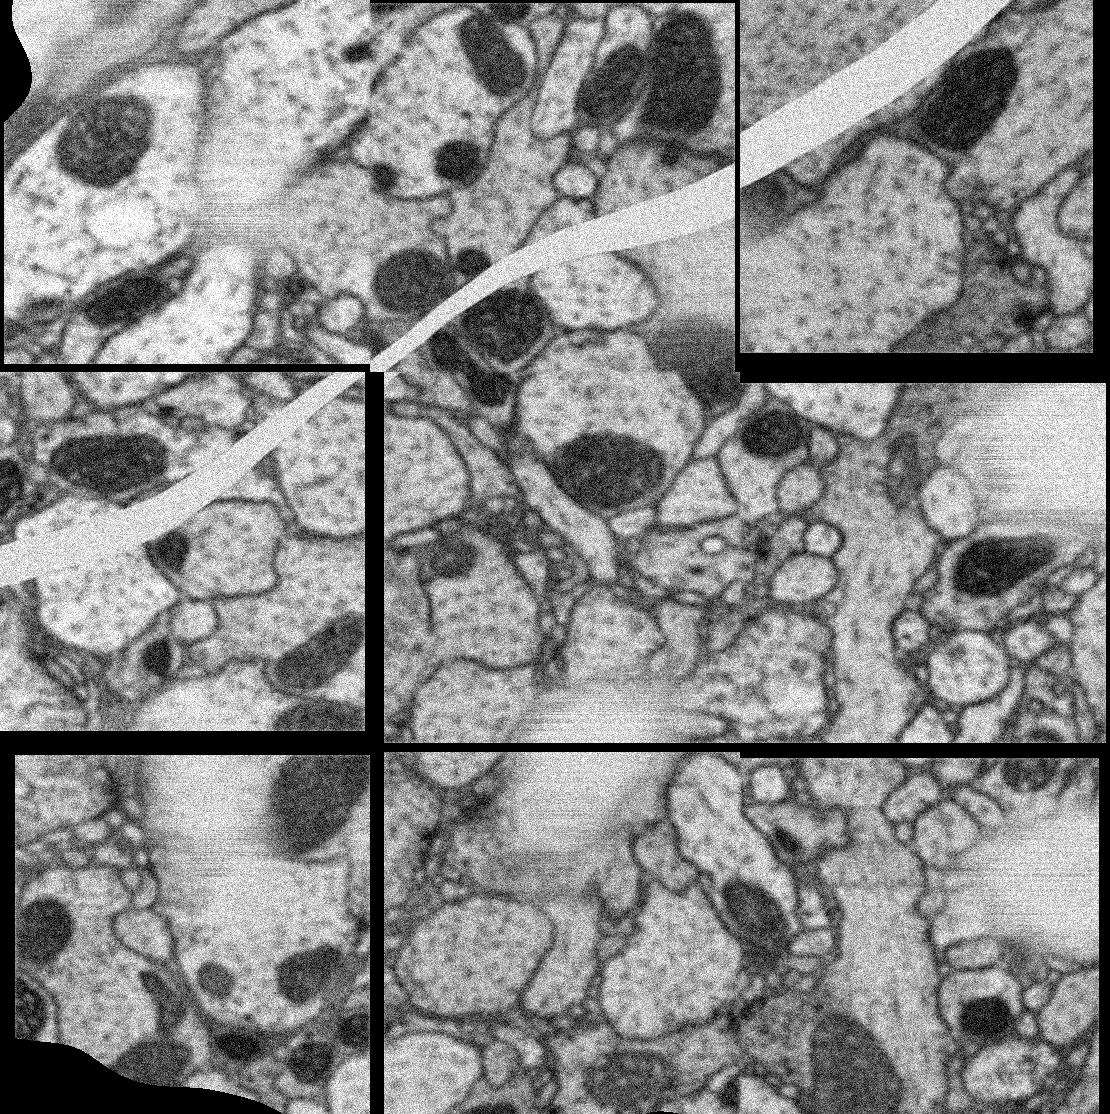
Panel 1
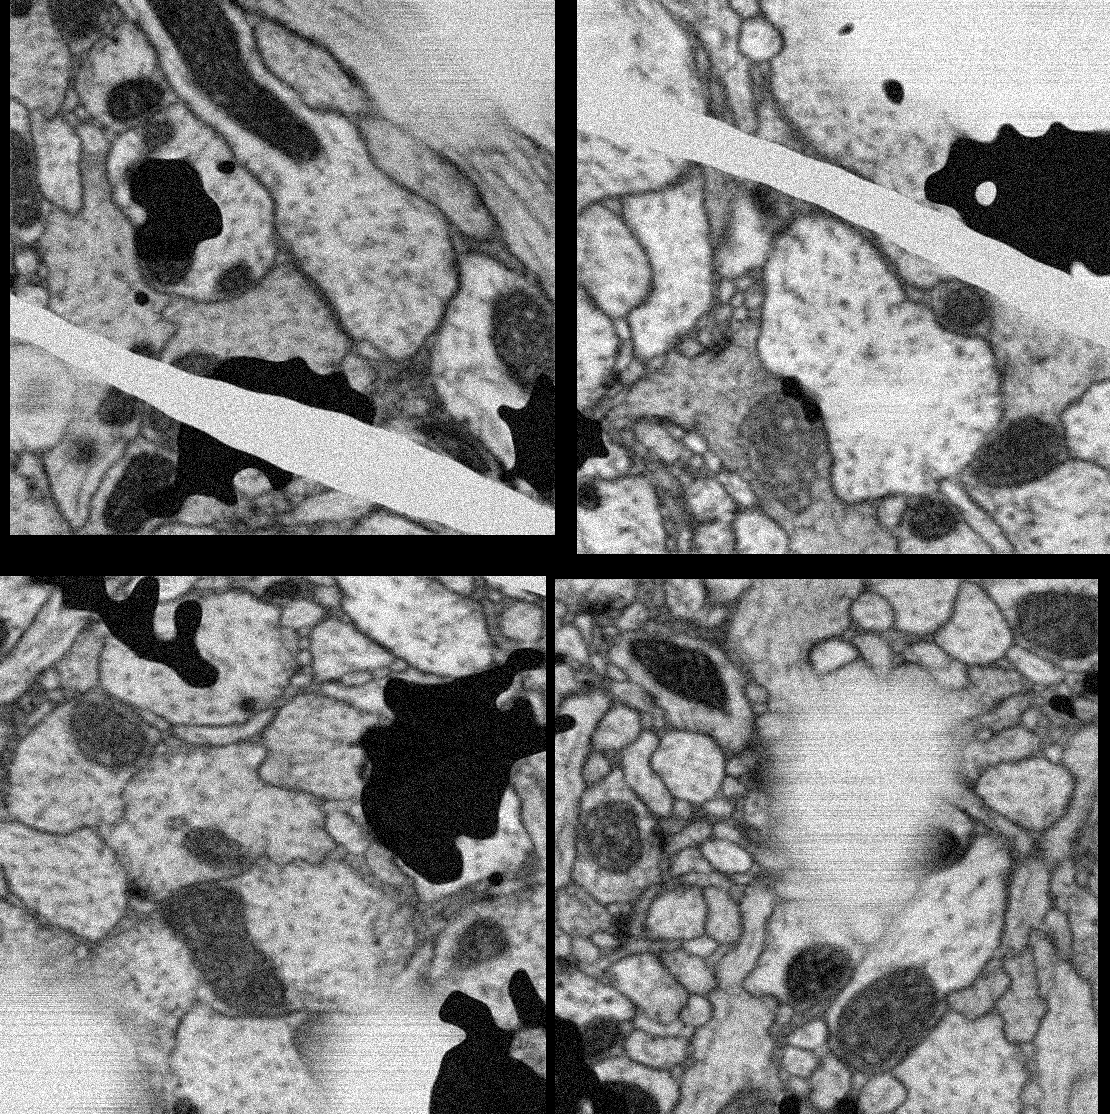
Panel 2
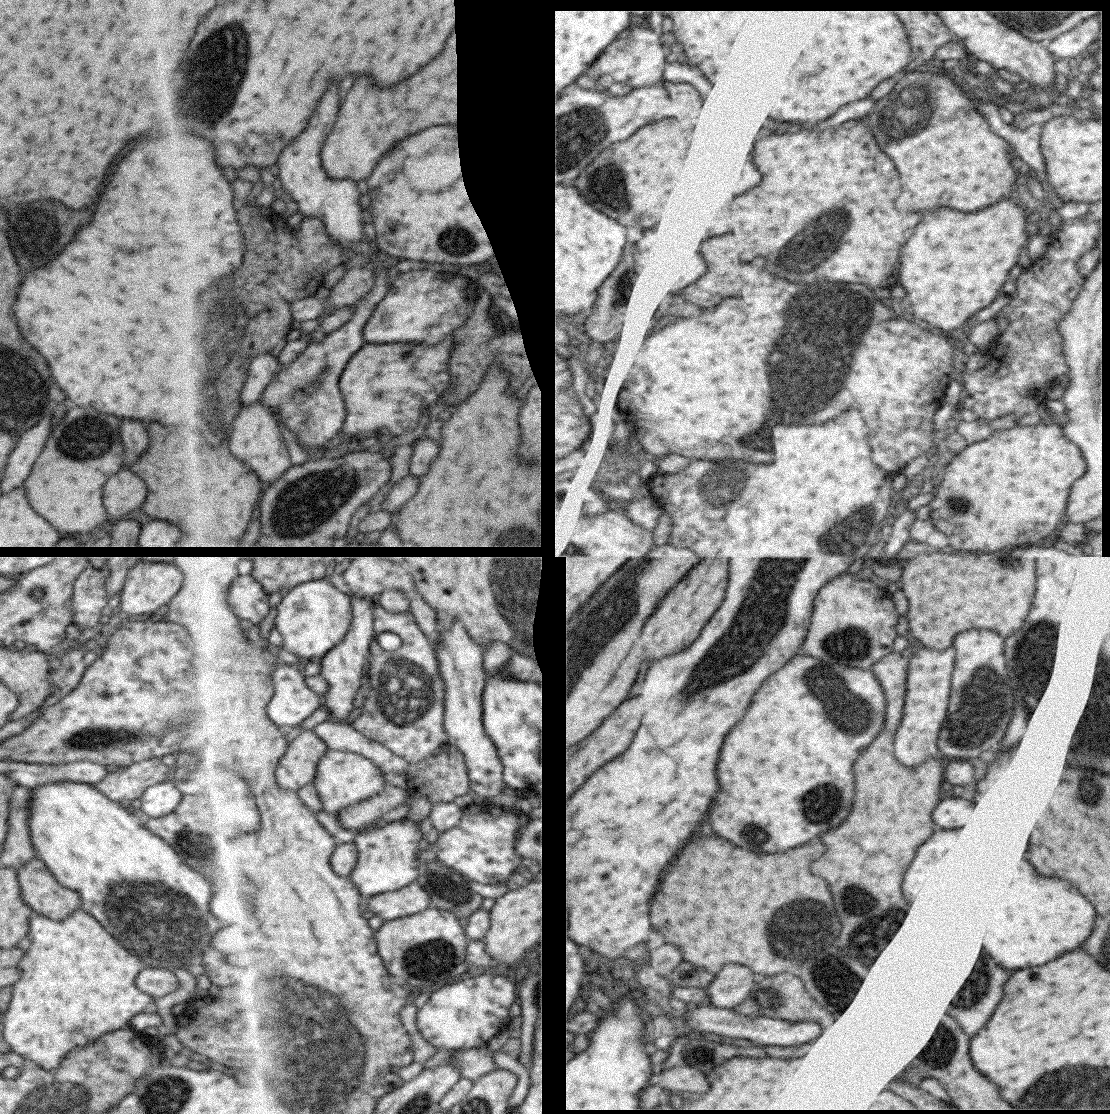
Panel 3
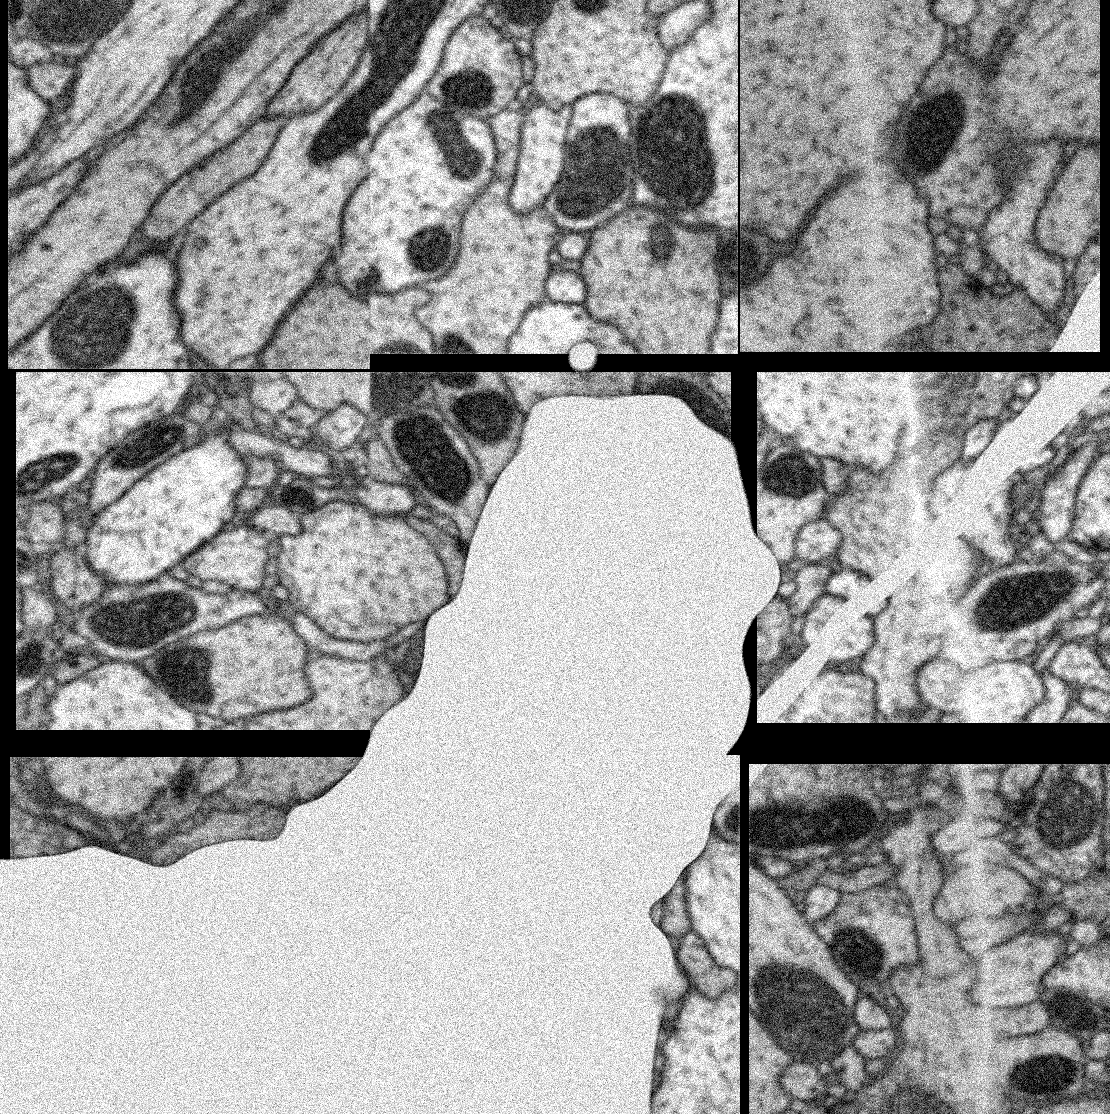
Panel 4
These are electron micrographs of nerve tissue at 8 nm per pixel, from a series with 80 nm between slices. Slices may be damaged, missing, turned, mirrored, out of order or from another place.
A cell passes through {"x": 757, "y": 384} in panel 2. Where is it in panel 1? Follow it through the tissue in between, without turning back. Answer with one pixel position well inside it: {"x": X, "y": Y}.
{"x": 875, "y": 1082}

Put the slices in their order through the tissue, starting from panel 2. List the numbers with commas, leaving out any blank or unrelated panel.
2, 4, 3, 1

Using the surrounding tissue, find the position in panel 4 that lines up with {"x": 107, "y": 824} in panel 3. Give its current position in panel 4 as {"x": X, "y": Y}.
{"x": 774, "y": 919}

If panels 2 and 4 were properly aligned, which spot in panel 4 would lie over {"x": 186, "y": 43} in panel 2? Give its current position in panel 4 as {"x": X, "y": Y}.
{"x": 415, "y": 30}

